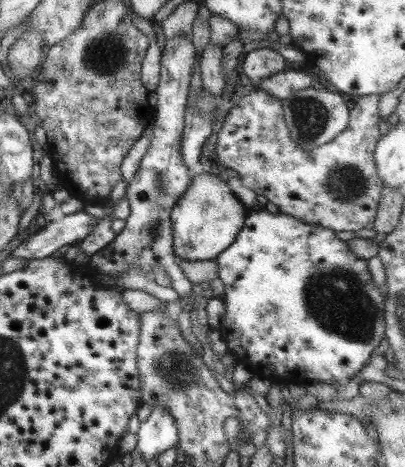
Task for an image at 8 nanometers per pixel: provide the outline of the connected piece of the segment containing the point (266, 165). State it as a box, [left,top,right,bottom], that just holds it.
[214,87,383,231]

